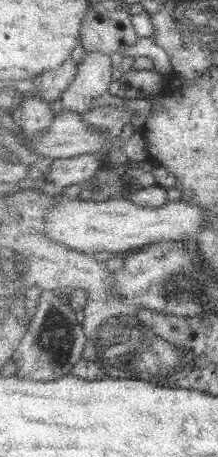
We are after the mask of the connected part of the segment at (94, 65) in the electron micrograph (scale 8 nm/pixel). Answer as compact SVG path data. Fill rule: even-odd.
M84 53L78 73L71 86L62 94L63 107L80 114L87 111L95 98L107 92L113 80L111 58L102 53Z

